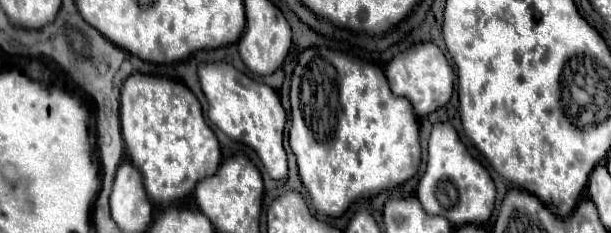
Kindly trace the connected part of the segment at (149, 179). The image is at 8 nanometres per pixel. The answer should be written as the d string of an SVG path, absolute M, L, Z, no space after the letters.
M131 74L121 88L121 136L131 164L141 172L147 196L153 204L171 204L191 194L199 180L215 174L221 162L217 136L205 124L199 100L187 86L167 78L147 74Z

